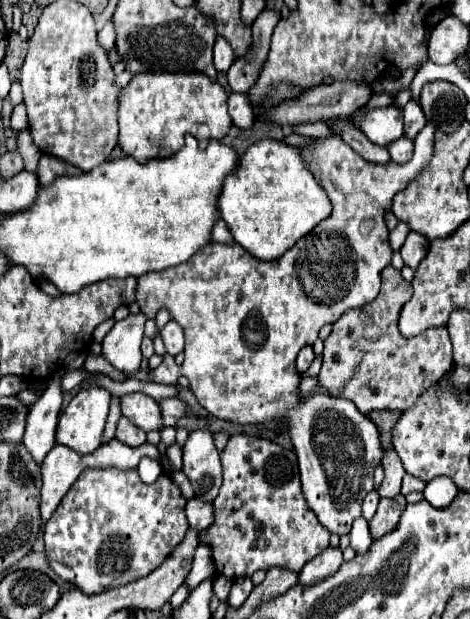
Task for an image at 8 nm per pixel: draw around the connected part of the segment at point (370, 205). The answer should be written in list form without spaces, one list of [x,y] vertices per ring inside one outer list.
[[[427,124],[415,136],[413,158],[407,164],[371,164],[339,136],[321,138],[313,146],[301,146],[305,162],[311,166],[333,202],[333,212],[291,250],[277,260],[265,262],[239,244],[227,246],[215,242],[201,248],[179,268],[151,272],[137,280],[137,304],[141,312],[145,312],[147,318],[155,318],[155,314],[165,308],[169,310],[171,320],[181,324],[185,330],[185,362],[181,364],[181,374],[189,378],[189,388],[203,408],[217,418],[239,424],[265,422],[281,416],[289,418],[291,440],[299,458],[303,496],[319,522],[339,538],[351,532],[353,520],[361,516],[363,498],[375,490],[373,472],[381,464],[385,450],[381,446],[377,426],[371,418],[359,414],[349,400],[333,396],[299,400],[299,372],[295,368],[295,358],[303,346],[317,340],[317,334],[325,324],[333,324],[343,312],[361,308],[379,294],[381,270],[391,262],[393,254],[387,240],[389,232],[383,222],[383,212],[391,206],[393,196],[407,188],[407,184],[411,184],[411,180],[427,168],[429,158],[433,156],[433,134],[433,124]]]

